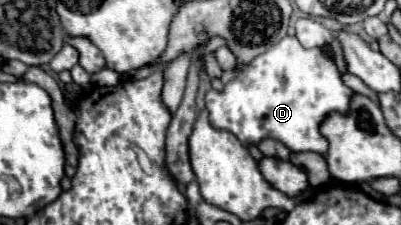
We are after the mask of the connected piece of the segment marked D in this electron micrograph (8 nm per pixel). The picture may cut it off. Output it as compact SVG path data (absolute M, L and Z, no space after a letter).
M284 37L266 53L258 55L248 67L236 73L234 81L226 83L222 91L210 89L206 93L206 109L210 111L210 123L218 129L226 129L234 133L240 143L258 143L264 137L272 137L282 141L290 151L316 151L320 155L326 153L326 139L320 135L318 125L330 111L348 111L352 91L342 83L340 71L324 55L322 49L304 49L296 37Z

